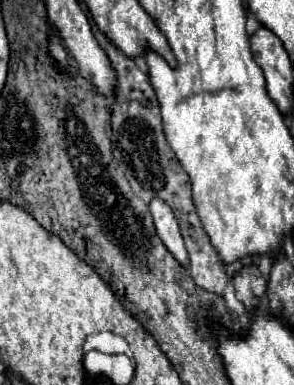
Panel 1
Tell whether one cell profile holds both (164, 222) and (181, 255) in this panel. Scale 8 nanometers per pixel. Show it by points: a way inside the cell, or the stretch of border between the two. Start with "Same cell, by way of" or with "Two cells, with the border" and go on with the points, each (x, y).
Same cell, by way of (169, 238)

